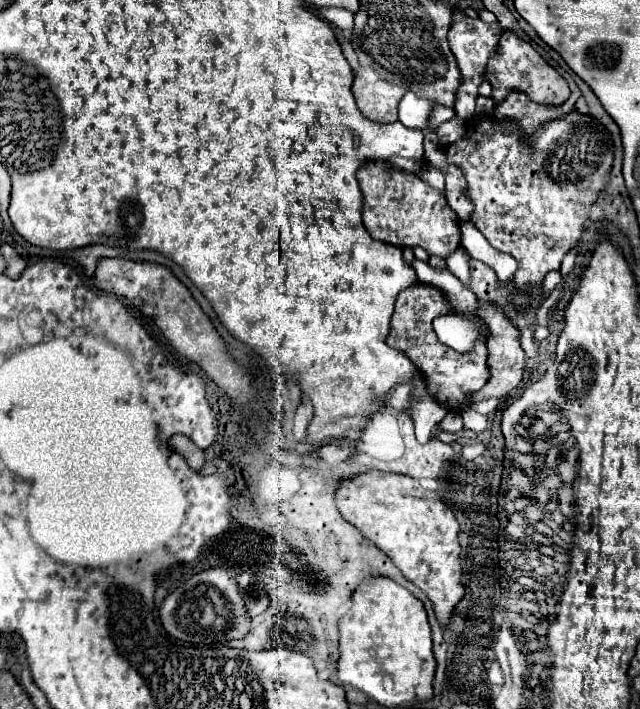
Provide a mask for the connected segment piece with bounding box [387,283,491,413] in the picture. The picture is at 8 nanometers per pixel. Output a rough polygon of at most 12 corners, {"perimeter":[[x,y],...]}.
{"perimeter":[[423,283],[399,293],[387,345],[421,371],[429,395],[459,413],[489,375],[487,327],[469,353],[439,343],[451,313]]}

